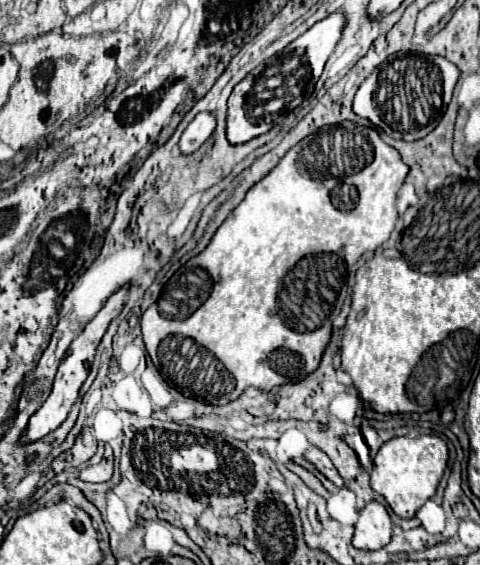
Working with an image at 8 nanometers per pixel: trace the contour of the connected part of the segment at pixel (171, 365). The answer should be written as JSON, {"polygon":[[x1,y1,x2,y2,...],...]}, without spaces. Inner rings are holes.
{"polygon":[[350,121,344,123,344,135,338,135,332,129,326,129,326,131,318,131,314,135,308,135,298,145,294,145,282,157,282,161,246,193,244,201,218,227,218,231,214,233,208,247,202,253,198,253,196,257,192,257,186,265,182,265,164,285,160,299,144,311,142,321,140,321,144,343,146,343,146,349,148,349,148,355,154,363,154,367,160,371,164,381,170,387,178,389,184,397,192,397,192,399,206,403,206,405,226,405,226,403,238,399,246,387,270,391,272,387,278,387,278,385,298,383,304,377,308,377,312,371,316,371,316,367,320,365,322,353,324,353,324,349,330,341,330,335,332,335,332,313,334,313,334,307,338,303,340,291,346,287,348,271,352,265,356,265,356,261,362,257,362,253,374,251,376,247,380,247,382,243,388,241,390,233,394,231,394,225,398,221,396,193,400,191,406,175,408,175,408,165,400,159,400,155,394,147,386,145,380,139,376,129,362,127,362,125,356,125],[192,343,202,345,204,349,214,353,214,357,220,363,208,363,204,359,204,355,200,357,198,347,194,349,194,359,192,359]]}

